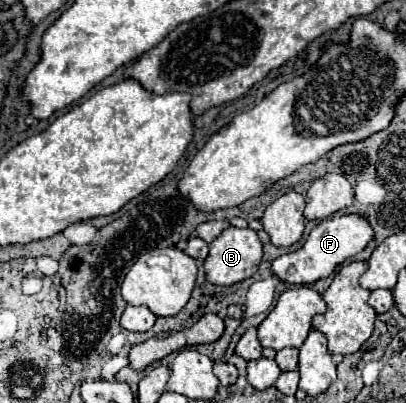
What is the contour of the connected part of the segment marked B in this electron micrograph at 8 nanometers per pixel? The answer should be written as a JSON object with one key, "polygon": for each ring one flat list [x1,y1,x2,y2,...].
{"polygon":[[229,227,215,241,209,243,209,255,205,259,207,281,213,285,233,285,237,281,249,279,257,273,261,257,263,257,263,245,261,245,261,241,253,229]]}

